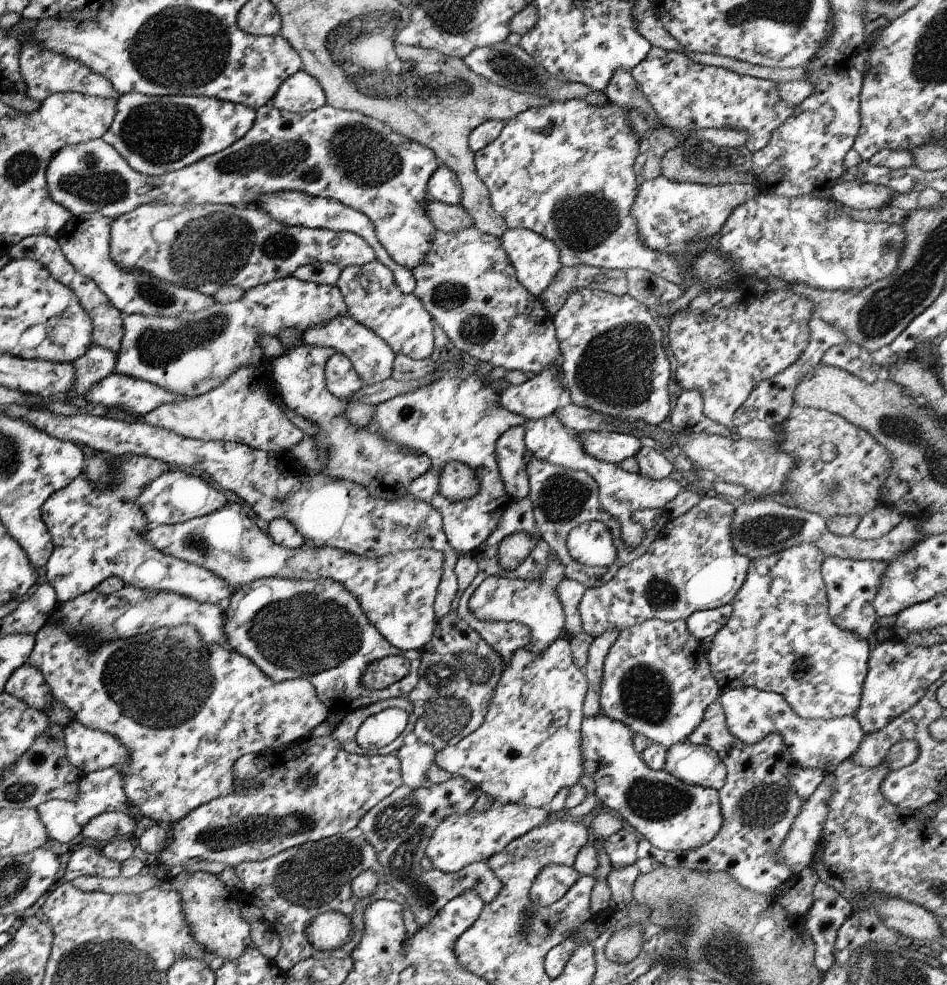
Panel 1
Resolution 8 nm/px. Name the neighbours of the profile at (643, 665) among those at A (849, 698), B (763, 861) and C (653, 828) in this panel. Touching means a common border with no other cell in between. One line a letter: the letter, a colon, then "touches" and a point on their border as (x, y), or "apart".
A: touches (710, 673)
B: touches (700, 720)
C: touches (617, 721)

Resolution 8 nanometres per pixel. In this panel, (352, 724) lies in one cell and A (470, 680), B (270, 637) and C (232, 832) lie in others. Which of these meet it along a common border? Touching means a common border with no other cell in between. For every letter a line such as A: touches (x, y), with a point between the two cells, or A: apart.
A: touches (412, 712)
B: touches (374, 701)
C: touches (342, 747)

